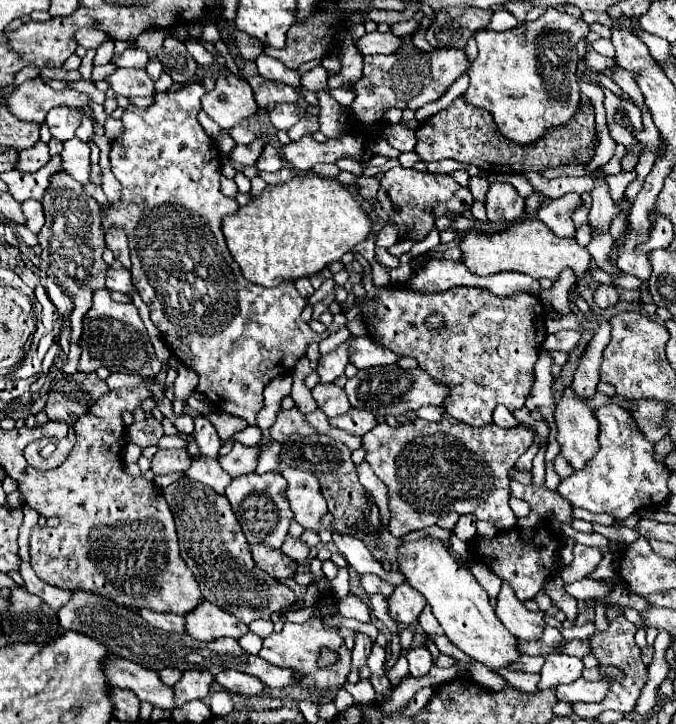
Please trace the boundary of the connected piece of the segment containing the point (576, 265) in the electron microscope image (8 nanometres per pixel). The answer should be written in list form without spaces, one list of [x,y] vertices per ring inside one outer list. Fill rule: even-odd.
[[[525,219],[513,223],[509,229],[495,233],[479,233],[471,229],[463,233],[459,249],[461,249],[461,263],[465,263],[467,269],[479,277],[487,277],[501,271],[515,271],[515,273],[525,273],[533,279],[549,277],[551,281],[555,281],[565,267],[571,267],[577,277],[583,277],[589,271],[589,261],[591,261],[589,251],[579,247],[575,239],[559,239],[539,219]]]

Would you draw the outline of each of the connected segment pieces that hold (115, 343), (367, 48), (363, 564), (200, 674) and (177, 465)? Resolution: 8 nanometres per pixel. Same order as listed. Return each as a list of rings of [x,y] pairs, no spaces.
[[[97,289],[93,293],[93,305],[83,317],[83,337],[81,337],[81,361],[79,371],[95,371],[107,367],[113,373],[129,373],[141,377],[157,377],[161,373],[161,363],[155,357],[153,345],[149,343],[147,329],[139,317],[133,303],[115,303],[107,289]]]
[[[365,33],[363,37],[355,39],[355,47],[363,53],[363,55],[371,55],[371,53],[391,53],[397,51],[399,47],[399,37],[395,37],[393,33]]]
[[[335,533],[333,545],[335,545],[337,553],[341,553],[357,573],[375,573],[383,581],[393,585],[393,571],[385,571],[383,565],[379,561],[375,561],[375,557],[371,555],[371,551],[365,547],[363,541]]]
[[[189,669],[183,673],[183,677],[173,685],[175,691],[175,705],[183,705],[193,699],[205,699],[209,693],[209,687],[213,683],[213,675],[207,673],[207,669]]]
[[[159,449],[151,459],[151,471],[155,475],[167,475],[175,471],[187,471],[191,465],[191,457],[187,449]]]

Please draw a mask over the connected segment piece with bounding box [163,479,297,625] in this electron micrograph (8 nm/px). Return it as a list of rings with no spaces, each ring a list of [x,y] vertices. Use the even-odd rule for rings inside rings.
[[[189,479],[171,483],[163,495],[175,517],[183,561],[193,571],[195,581],[207,601],[235,615],[245,625],[257,619],[269,619],[271,613],[283,611],[297,601],[295,593],[287,585],[269,577],[255,565],[249,543],[245,541],[241,525],[237,523],[225,495],[219,495],[213,489],[207,489],[207,485]]]

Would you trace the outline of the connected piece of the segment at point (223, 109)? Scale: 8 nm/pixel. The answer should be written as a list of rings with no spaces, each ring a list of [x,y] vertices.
[[[221,75],[217,79],[215,89],[201,97],[201,107],[221,129],[231,129],[241,119],[251,117],[257,111],[249,83],[231,75]]]

